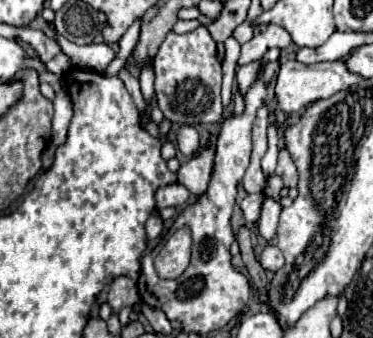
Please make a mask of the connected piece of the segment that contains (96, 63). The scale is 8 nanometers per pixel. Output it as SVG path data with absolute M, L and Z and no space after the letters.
M57 33L57 43L59 43L61 51L83 71L104 73L109 63L116 57L115 51L107 43L75 45L71 41L65 41L65 37L61 37L59 33Z

